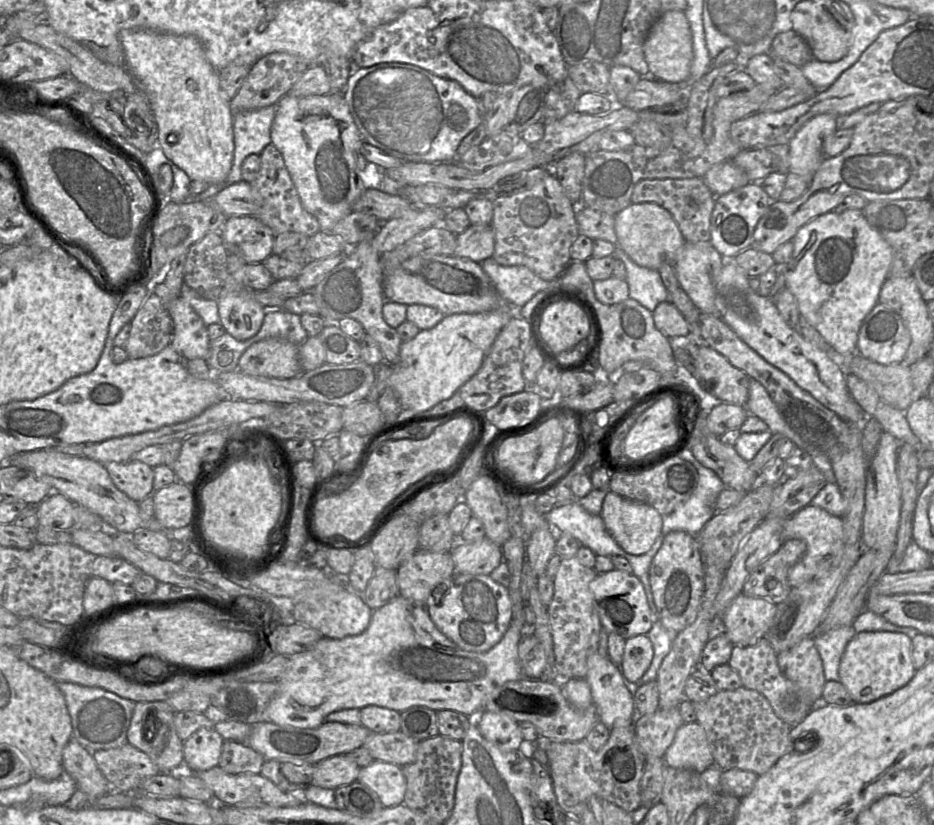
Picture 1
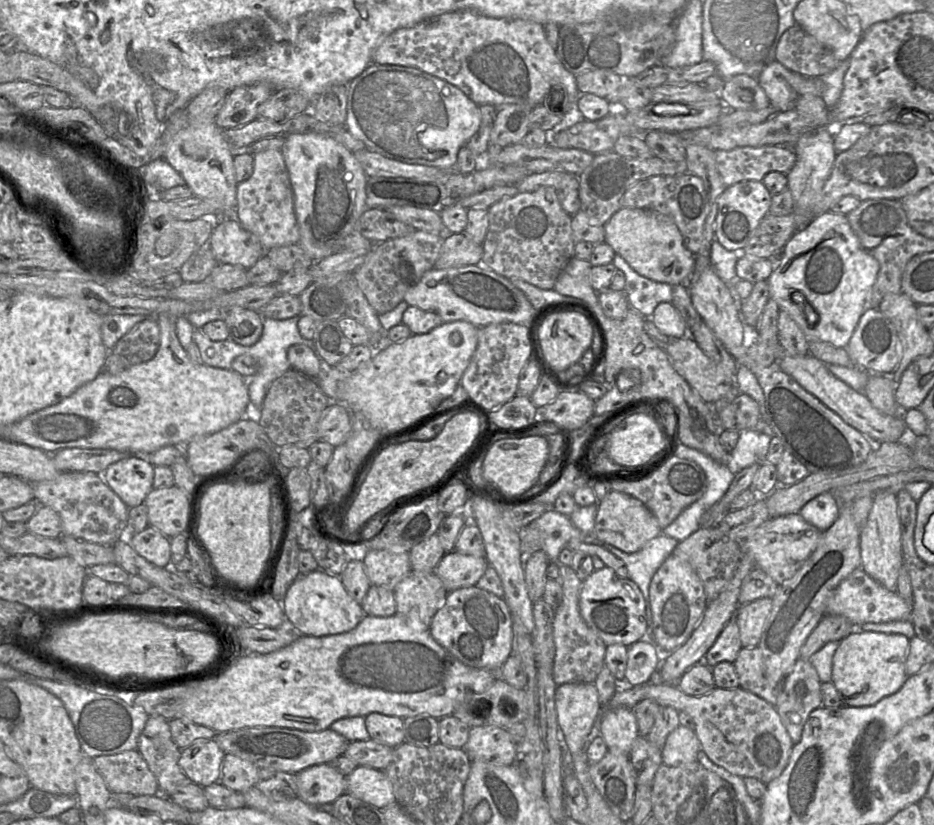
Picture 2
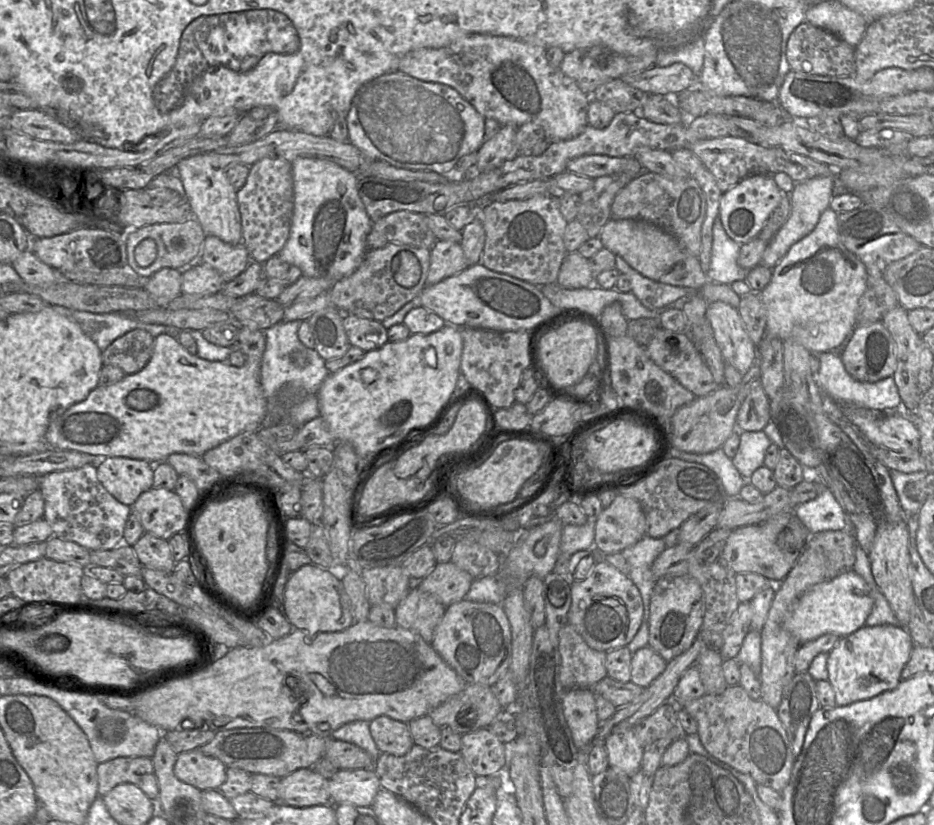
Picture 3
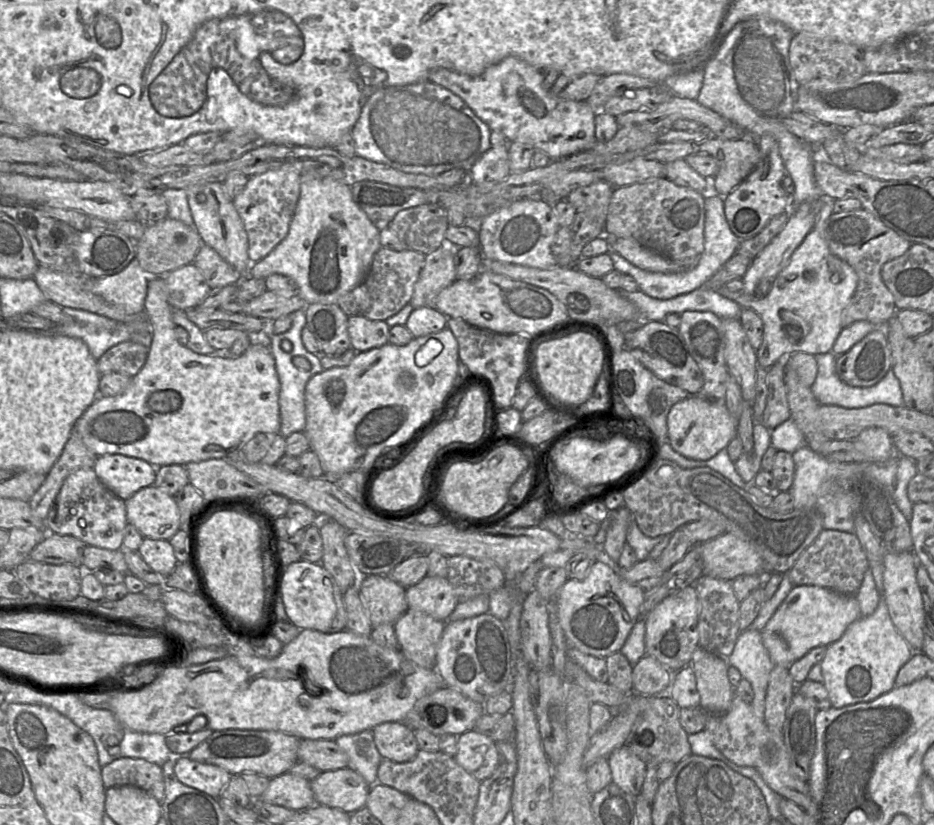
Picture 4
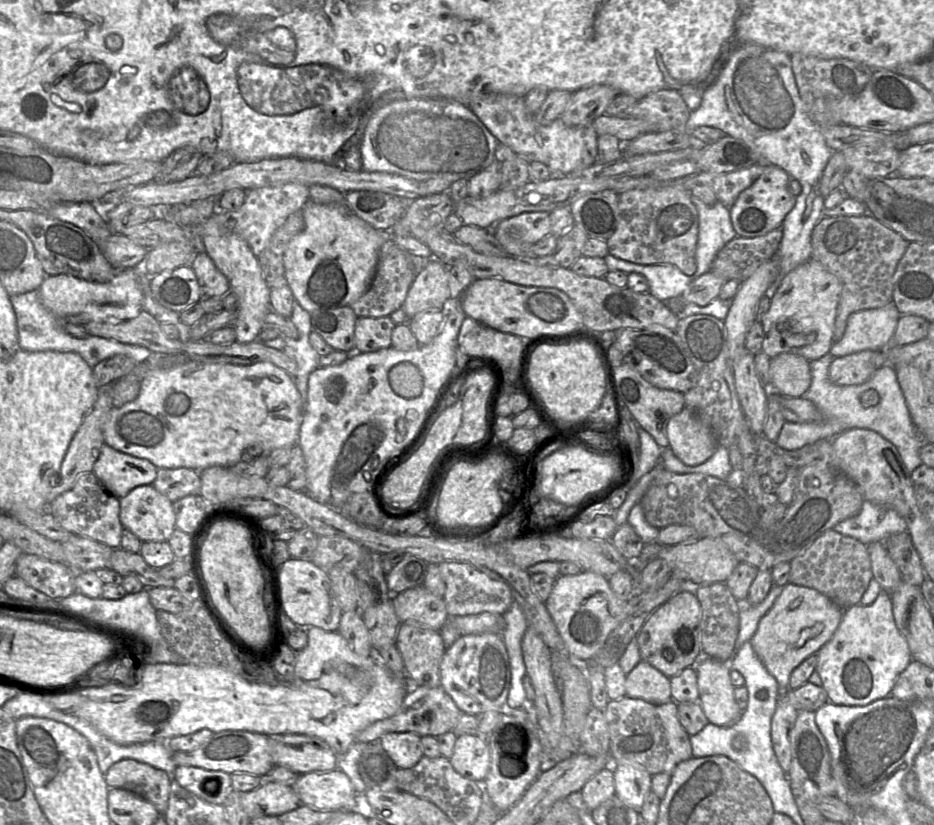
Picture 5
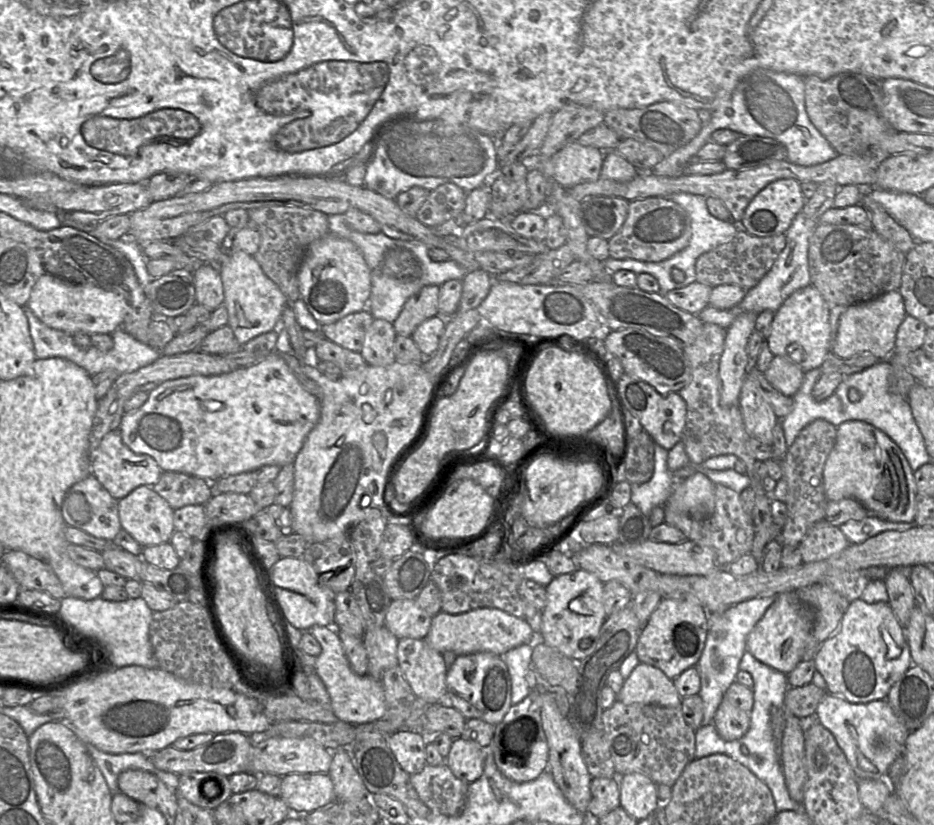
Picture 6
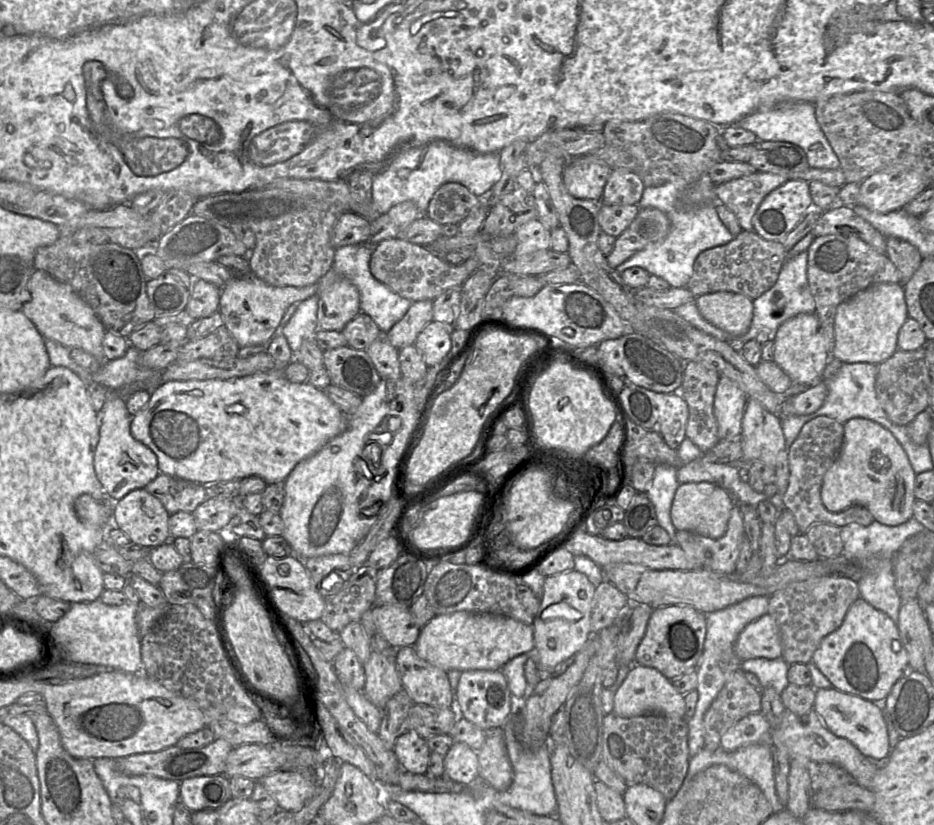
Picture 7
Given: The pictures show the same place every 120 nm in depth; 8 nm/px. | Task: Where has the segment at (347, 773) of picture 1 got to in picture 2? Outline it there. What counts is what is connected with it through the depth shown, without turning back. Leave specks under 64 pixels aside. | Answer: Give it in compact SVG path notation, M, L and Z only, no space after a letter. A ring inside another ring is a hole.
M331 763L311 766L296 775L297 797L312 806L332 804L346 792L346 776Z

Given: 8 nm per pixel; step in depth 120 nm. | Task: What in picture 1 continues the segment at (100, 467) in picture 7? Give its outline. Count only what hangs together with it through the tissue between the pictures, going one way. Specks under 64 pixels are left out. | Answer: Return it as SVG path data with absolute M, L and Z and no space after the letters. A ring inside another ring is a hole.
M136 460L105 465L116 487L136 502L154 492L154 468Z

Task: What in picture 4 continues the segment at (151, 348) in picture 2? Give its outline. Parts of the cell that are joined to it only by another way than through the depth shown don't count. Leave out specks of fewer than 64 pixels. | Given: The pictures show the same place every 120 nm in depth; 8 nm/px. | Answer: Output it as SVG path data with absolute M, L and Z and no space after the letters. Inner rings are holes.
M122 342L110 348L97 360L98 370L101 375L117 372L134 377L144 367L149 350L137 342Z

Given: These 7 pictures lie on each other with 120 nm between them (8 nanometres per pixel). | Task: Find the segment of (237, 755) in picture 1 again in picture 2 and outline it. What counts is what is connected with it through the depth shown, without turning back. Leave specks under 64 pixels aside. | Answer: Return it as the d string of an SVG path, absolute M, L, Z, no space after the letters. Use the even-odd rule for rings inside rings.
M226 754L221 767L220 782L231 790L244 792L256 785L259 771L252 762L234 754Z

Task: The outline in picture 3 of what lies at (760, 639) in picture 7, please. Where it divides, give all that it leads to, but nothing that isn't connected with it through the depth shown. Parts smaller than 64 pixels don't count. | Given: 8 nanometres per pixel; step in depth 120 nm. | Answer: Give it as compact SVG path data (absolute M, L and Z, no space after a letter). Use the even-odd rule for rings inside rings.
M852 569L806 591L790 610L784 627L800 644L827 633L836 634L841 638L865 625L873 605L868 584Z

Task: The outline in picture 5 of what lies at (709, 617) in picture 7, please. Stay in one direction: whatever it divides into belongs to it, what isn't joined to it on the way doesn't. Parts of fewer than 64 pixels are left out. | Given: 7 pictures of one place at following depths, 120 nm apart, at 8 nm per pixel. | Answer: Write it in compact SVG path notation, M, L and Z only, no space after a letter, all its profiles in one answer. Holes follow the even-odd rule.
M774 585L767 596L757 605L742 603L739 614L739 631L734 646L735 652L755 634L762 617L771 609L775 600L782 593L784 586Z

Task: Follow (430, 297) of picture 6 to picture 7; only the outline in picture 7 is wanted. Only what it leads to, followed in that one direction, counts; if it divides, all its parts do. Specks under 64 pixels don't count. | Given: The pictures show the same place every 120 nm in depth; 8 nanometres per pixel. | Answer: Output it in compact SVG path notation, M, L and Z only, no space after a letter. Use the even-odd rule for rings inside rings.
M433 301L412 302L404 317L388 332L390 343L398 350L414 345L424 327L433 321Z

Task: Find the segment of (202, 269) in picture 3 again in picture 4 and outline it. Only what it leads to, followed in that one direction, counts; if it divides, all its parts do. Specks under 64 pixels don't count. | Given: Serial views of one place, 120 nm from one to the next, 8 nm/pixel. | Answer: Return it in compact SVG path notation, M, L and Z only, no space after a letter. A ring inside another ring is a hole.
M193 263L162 277L168 288L168 302L173 309L195 308L211 290L203 274Z

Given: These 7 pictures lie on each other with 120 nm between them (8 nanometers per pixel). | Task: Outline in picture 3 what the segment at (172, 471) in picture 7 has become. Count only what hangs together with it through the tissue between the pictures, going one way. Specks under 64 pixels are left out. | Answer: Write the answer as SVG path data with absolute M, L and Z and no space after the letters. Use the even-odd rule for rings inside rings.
M163 268L146 279L144 289L159 306L166 306L182 294L182 279L179 269ZM241 326L238 343L247 355L247 362L242 367L192 355L178 339L161 333L155 338L150 361L140 372L126 375L112 386L98 386L85 400L72 405L50 422L45 434L49 446L56 450L88 453L97 460L127 457L150 463L164 462L174 453L202 456L208 450L243 432L257 432L267 414L267 400L260 382L266 337L261 330Z

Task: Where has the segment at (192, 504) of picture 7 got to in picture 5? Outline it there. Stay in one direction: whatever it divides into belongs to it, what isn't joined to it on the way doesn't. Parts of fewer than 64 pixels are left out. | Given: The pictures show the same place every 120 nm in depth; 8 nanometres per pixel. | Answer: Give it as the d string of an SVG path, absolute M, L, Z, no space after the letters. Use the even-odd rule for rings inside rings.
M160 468L153 486L174 503L188 495L200 495L200 473L189 468Z

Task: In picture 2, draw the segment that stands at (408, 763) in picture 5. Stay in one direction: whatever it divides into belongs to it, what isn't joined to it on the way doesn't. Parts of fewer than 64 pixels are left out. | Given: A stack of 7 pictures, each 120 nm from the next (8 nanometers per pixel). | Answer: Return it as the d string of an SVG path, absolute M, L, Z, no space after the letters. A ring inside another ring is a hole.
M373 712L365 716L365 724L370 738L378 743L396 748L405 741L401 717Z

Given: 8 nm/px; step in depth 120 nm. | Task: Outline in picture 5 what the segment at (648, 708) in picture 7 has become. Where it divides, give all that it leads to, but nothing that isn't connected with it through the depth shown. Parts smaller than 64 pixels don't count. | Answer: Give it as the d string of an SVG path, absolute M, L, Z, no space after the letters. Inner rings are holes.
M640 661L627 674L625 690L626 696L653 704L672 700L670 678L645 661Z

